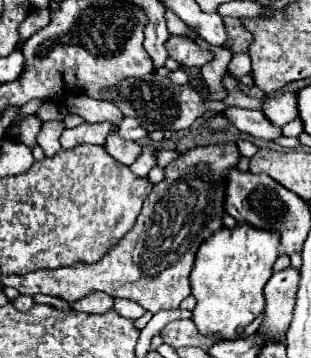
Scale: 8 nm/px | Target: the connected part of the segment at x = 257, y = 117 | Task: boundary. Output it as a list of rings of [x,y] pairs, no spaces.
[[[232,106],[232,108],[226,108],[226,116],[238,130],[252,134],[256,138],[276,140],[282,136],[282,128],[272,124],[260,110],[244,110],[244,108]]]

